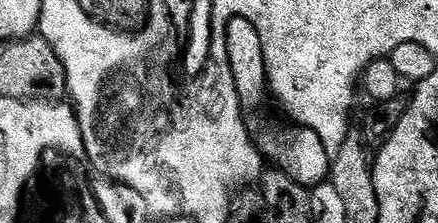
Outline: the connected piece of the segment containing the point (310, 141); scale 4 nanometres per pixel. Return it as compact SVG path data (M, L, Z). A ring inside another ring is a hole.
M233 16L231 22L227 22L225 38L231 71L239 92L239 106L256 151L266 161L269 159L268 163L272 167L287 174L287 178L295 178L295 182L299 182L304 188L312 190L317 185L326 183L327 153L319 134L315 134L313 128L290 126L288 123L272 124L271 121L265 120L264 114L261 113L261 103L264 102L265 96L267 97L269 79L263 58L263 42L259 42L259 30L255 30L255 26L247 22L247 18Z

